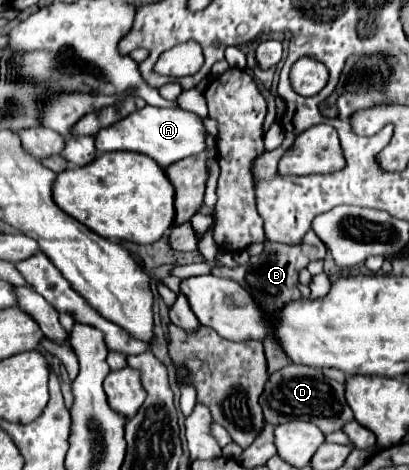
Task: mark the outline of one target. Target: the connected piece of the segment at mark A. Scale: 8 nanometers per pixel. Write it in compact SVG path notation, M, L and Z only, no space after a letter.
M145 106L145 108L129 114L129 118L123 118L121 122L107 126L105 130L99 130L95 138L97 138L97 152L99 154L113 152L113 150L141 152L141 154L153 158L161 168L169 166L181 158L195 156L205 150L203 120L197 114L185 112L181 108Z

